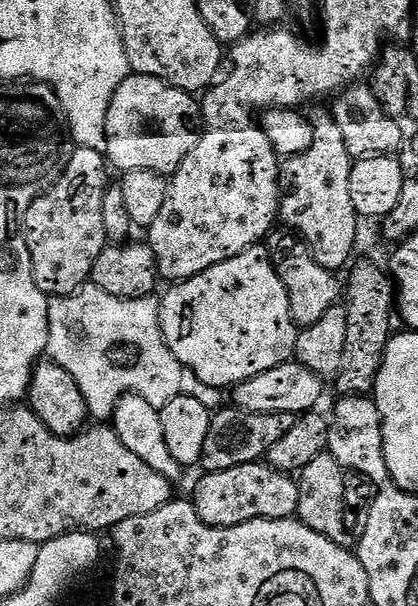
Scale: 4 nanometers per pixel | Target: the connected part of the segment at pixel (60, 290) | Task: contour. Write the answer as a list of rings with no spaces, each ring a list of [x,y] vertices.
[[[77,146],[71,156],[71,164],[63,172],[63,176],[48,192],[41,194],[27,208],[23,229],[27,248],[31,252],[31,264],[35,272],[35,284],[50,299],[65,298],[75,294],[92,279],[95,260],[99,260],[99,252],[107,245],[105,225],[103,224],[103,198],[109,191],[110,163],[100,150],[92,150],[86,146]]]

